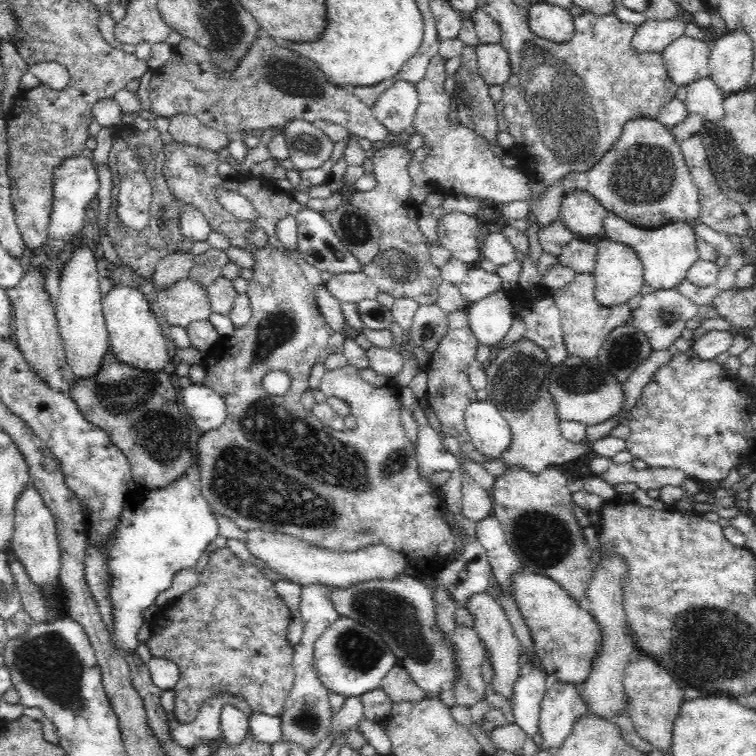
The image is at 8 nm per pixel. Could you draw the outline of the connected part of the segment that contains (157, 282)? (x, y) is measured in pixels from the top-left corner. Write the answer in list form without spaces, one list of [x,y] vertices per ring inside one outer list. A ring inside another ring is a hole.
[[[190,251],[188,253],[175,253],[165,257],[158,262],[156,270],[152,276],[153,286],[156,291],[170,288],[172,284],[176,284],[178,280],[186,278],[192,265],[196,260]]]

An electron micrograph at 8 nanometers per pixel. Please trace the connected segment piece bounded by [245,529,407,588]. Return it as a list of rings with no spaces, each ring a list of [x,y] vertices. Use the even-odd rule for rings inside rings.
[[[263,529],[245,531],[245,545],[258,560],[266,563],[271,570],[280,574],[290,582],[295,582],[303,588],[312,584],[321,584],[334,588],[348,588],[360,582],[372,580],[396,580],[407,570],[407,560],[400,552],[390,550],[383,544],[370,544],[354,552],[331,552],[325,548],[309,546],[288,534],[263,532]]]

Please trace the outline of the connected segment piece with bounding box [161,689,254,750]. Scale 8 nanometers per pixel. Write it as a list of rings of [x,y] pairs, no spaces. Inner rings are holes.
[[[168,690],[162,695],[162,707],[168,719],[169,738],[172,738],[181,749],[194,749],[198,744],[219,739],[221,734],[221,715],[224,704],[232,704],[250,720],[254,710],[250,705],[236,695],[218,694],[204,702],[196,719],[191,723],[180,723],[174,717],[174,690]]]

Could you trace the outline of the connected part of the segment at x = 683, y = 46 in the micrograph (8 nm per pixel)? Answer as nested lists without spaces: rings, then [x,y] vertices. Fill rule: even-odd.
[[[682,35],[661,50],[661,60],[669,80],[679,87],[708,77],[710,45],[702,39]]]

